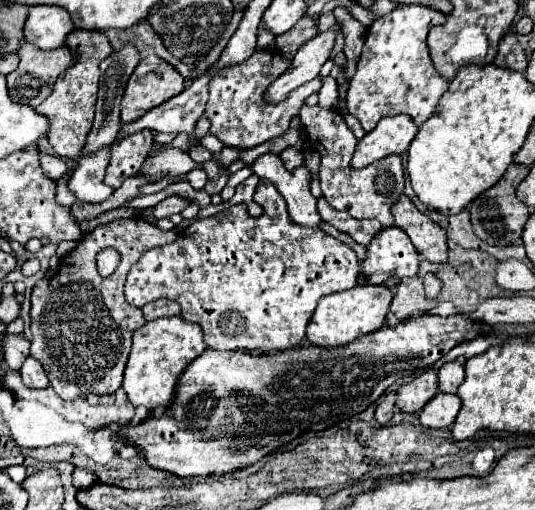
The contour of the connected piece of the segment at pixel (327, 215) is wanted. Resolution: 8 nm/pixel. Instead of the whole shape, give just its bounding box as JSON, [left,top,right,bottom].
[317,198,381,246]

